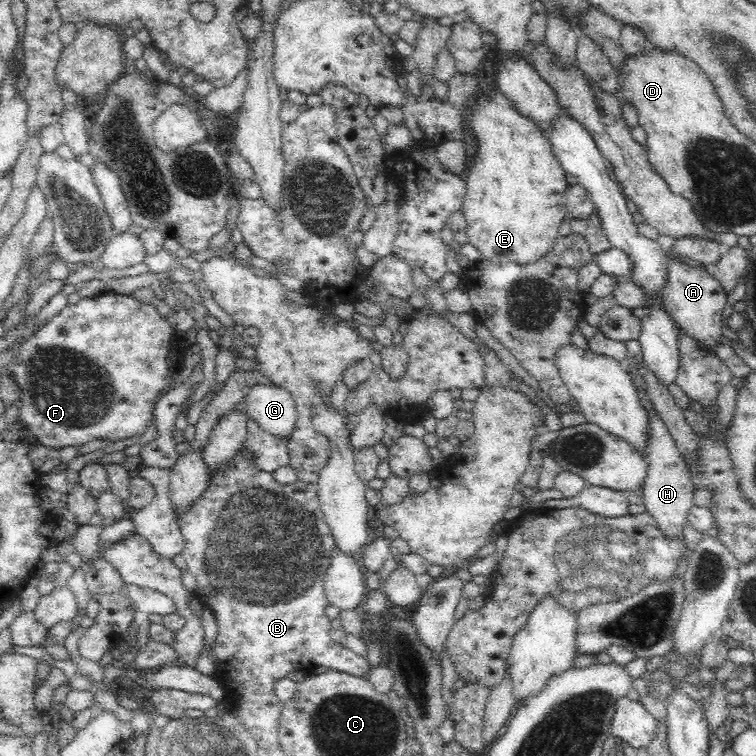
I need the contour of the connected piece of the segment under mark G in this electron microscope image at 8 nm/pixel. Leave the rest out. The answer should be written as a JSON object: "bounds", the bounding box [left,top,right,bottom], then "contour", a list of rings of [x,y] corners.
{"bounds":[243,384,298,436],"contour":[[[256,384],[246,392],[243,402],[249,419],[274,436],[288,436],[298,420],[295,400],[277,384]]]}

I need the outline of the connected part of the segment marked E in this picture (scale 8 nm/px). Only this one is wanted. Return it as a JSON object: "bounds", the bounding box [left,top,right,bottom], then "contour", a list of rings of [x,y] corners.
{"bounds":[461,90,569,265],"contour":[[[488,90],[486,96],[478,98],[470,116],[468,126],[478,144],[474,166],[470,166],[466,176],[467,192],[461,212],[466,218],[465,234],[468,243],[476,247],[481,258],[505,265],[506,263],[528,264],[546,256],[554,246],[559,228],[567,209],[565,193],[569,184],[567,174],[553,154],[546,133],[529,117],[525,117],[498,90]]]}

